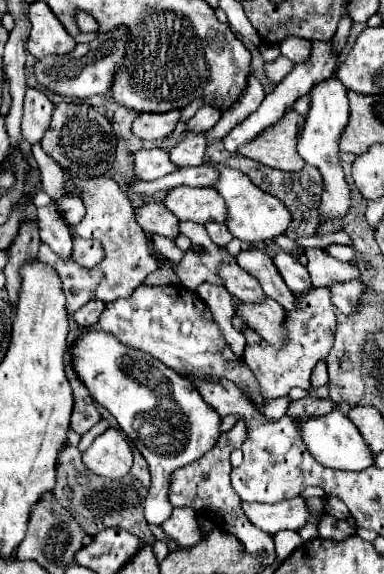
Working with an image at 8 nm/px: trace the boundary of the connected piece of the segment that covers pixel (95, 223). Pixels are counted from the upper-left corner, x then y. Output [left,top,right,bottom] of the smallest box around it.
[38,177,158,315]

